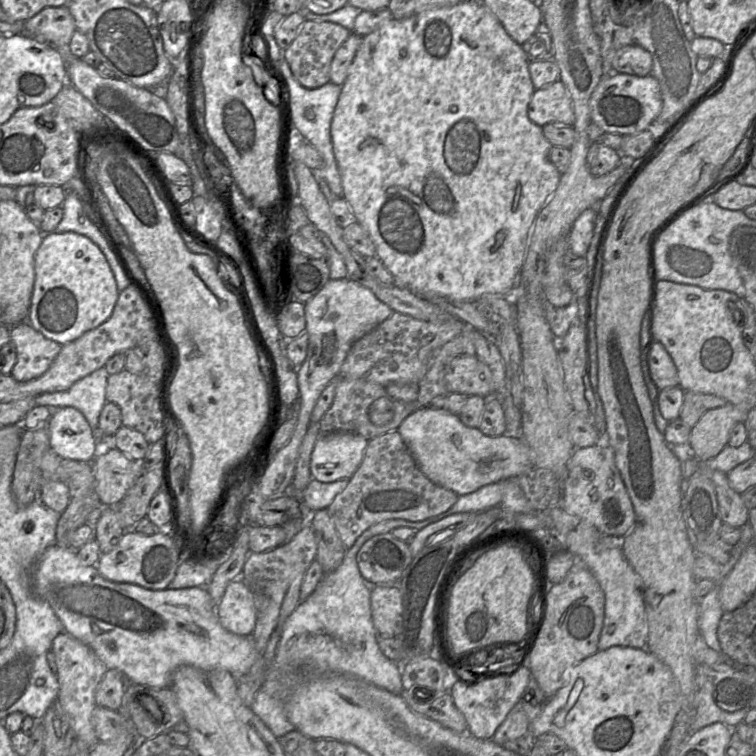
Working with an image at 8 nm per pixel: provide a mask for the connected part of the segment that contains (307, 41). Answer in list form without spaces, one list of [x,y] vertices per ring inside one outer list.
[[[306,20],[292,44],[283,51],[283,57],[288,62],[296,80],[307,89],[319,88],[330,82],[333,57],[351,32],[340,24]]]

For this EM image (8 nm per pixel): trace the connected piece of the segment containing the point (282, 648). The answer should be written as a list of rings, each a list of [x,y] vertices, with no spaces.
[[[384,520],[364,531],[354,545],[346,549],[341,565],[326,573],[311,595],[301,600],[287,618],[267,678],[250,707],[277,739],[295,730],[285,713],[285,704],[310,674],[353,675],[400,695],[401,665],[387,658],[378,646],[378,633],[371,614],[372,586],[361,575],[356,557],[368,539],[403,527],[403,520]]]

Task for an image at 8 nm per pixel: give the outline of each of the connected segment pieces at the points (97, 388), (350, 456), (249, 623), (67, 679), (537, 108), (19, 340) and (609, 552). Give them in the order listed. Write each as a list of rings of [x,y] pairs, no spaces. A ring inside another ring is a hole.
[[[105,366],[75,382],[68,390],[43,393],[35,397],[35,403],[51,409],[73,407],[79,410],[88,421],[95,435],[99,416],[106,403],[106,386],[109,373]]]
[[[356,433],[320,434],[310,459],[312,479],[323,483],[350,479],[362,463],[368,442]]]
[[[241,578],[233,580],[217,604],[221,625],[229,632],[241,636],[251,635],[257,619],[256,598]]]
[[[62,632],[55,637],[51,651],[55,655],[60,686],[57,700],[69,718],[75,738],[93,748],[99,739],[93,729],[91,715],[97,705],[96,690],[108,668],[92,649],[67,632]]]
[[[562,81],[535,89],[528,105],[528,117],[536,125],[548,123],[573,126],[575,115],[571,96]]]
[[[27,321],[10,327],[10,339],[17,353],[17,360],[10,375],[19,382],[42,376],[62,347],[57,342],[47,339]]]
[[[615,546],[597,553],[576,557],[592,572],[605,595],[605,614],[598,649],[627,646],[648,650],[648,622],[642,593],[642,580],[626,559],[622,548]]]

